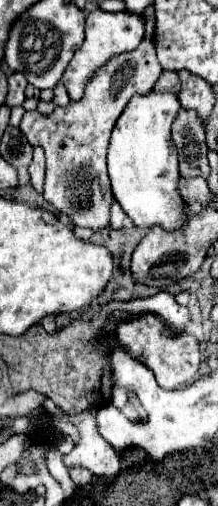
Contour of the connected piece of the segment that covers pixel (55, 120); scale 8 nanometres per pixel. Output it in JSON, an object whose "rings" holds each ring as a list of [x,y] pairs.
{"rings":[[[144,39],[134,51],[110,59],[86,85],[86,95],[78,103],[56,107],[52,115],[38,111],[24,113],[24,137],[30,145],[40,145],[46,153],[46,183],[44,199],[66,215],[76,227],[90,227],[102,231],[110,227],[112,189],[106,171],[106,149],[110,133],[126,103],[134,93],[152,89],[162,73],[156,59],[154,43]]]}

